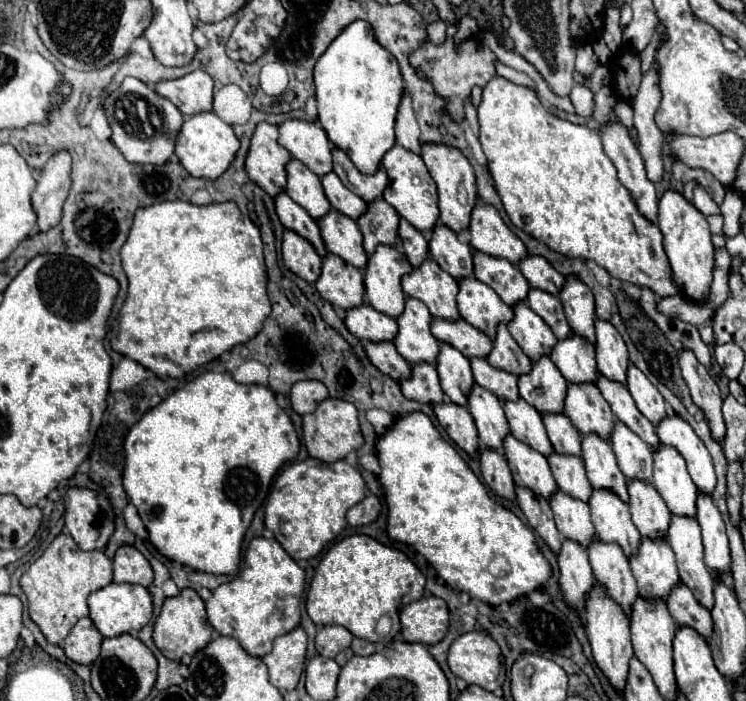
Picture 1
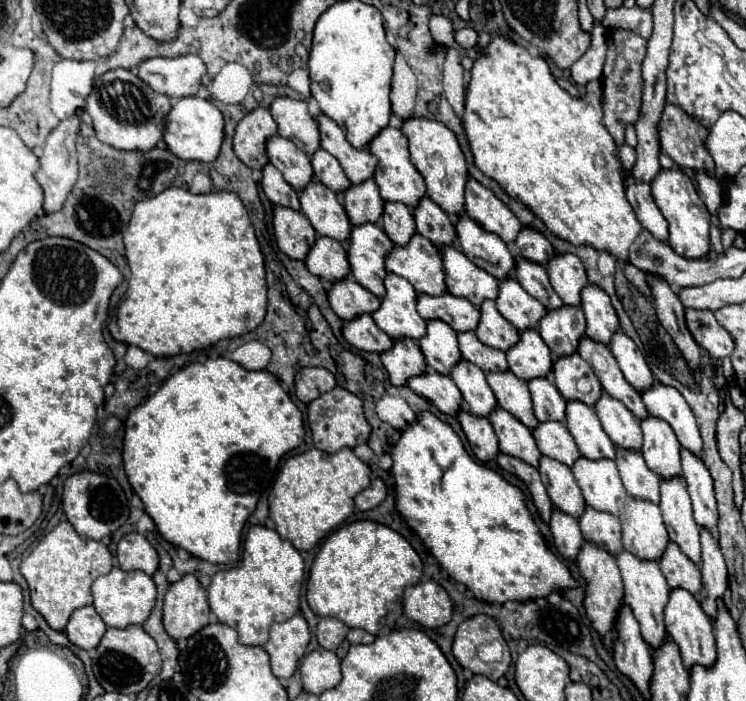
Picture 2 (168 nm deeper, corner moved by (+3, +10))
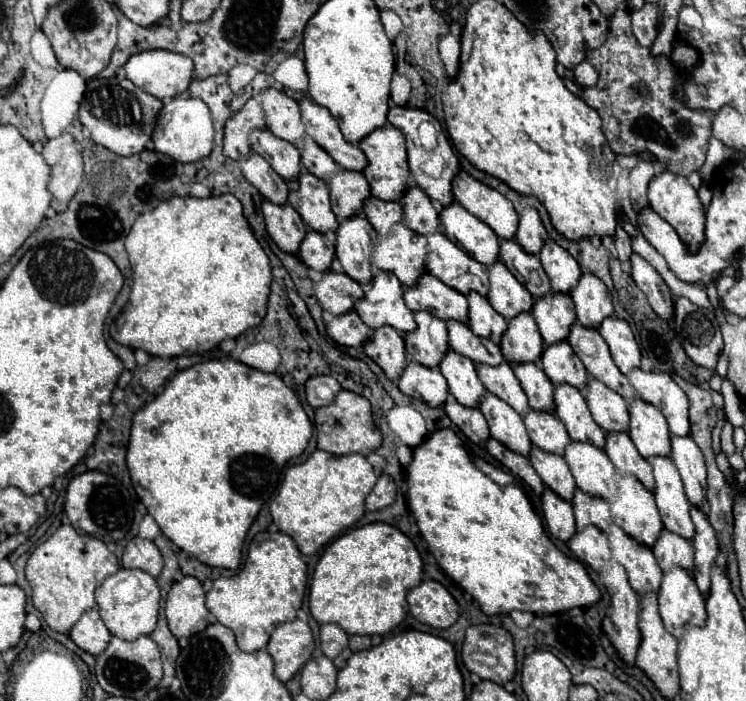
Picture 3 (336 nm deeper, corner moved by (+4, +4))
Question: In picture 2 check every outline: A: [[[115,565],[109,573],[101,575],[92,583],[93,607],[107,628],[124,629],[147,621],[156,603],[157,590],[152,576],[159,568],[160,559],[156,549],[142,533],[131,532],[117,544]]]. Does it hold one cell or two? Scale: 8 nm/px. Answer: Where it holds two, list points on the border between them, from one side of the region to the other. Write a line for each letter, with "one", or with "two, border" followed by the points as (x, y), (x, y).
A: two, border (115, 564), (125, 570), (142, 570), (151, 577)

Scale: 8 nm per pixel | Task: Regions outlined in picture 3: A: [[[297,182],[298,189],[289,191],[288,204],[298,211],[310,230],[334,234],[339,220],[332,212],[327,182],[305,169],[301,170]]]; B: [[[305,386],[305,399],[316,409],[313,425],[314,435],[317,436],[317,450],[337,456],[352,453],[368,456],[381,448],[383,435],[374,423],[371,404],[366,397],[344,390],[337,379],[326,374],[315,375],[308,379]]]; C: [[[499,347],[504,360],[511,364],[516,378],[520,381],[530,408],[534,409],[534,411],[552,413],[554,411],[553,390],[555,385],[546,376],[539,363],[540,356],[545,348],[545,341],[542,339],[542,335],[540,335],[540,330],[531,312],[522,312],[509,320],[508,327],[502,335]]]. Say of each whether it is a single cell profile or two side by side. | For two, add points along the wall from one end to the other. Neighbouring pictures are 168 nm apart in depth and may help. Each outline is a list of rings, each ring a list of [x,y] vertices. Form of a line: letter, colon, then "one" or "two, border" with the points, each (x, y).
A: one
B: two, border (342, 388), (329, 403), (315, 408)
C: two, border (538, 363), (522, 361), (511, 364)

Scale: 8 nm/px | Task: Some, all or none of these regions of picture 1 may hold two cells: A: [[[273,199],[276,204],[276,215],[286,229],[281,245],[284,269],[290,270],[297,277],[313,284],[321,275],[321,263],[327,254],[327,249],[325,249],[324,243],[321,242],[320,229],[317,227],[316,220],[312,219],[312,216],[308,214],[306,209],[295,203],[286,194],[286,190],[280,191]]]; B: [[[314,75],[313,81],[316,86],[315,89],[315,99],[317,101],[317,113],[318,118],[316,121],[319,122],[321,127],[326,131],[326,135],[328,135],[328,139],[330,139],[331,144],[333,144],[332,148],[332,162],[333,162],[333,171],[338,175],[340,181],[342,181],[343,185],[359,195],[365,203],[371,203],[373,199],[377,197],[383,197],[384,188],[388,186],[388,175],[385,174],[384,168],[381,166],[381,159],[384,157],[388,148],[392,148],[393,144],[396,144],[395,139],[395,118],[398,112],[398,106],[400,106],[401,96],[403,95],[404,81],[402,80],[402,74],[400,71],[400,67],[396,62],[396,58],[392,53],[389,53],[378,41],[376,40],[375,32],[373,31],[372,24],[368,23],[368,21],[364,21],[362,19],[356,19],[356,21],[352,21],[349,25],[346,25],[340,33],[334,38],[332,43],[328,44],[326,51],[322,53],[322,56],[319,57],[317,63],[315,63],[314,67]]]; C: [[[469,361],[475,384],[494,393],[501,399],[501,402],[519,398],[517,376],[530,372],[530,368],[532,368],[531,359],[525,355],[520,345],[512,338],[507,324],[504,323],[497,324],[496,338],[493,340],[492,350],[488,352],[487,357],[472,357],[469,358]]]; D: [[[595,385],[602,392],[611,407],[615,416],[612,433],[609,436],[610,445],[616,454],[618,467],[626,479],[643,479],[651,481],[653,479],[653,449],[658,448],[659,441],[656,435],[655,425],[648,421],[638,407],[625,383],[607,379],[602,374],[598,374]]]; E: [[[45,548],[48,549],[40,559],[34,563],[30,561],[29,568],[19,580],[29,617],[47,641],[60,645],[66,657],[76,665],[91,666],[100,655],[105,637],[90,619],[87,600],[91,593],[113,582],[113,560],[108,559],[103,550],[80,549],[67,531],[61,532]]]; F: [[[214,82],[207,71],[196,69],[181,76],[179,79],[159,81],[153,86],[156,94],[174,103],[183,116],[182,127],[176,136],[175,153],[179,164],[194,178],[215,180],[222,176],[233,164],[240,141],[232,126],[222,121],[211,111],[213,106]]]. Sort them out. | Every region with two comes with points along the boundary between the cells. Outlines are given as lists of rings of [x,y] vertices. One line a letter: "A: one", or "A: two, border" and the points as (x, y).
A: two, border (286, 229), (289, 228), (303, 236), (322, 258)
B: two, border (333, 146), (335, 145), (340, 148), (360, 171), (371, 173), (380, 167)
C: two, border (484, 358), (493, 366), (512, 372), (516, 376)
D: two, border (615, 418), (617, 417), (626, 424), (652, 450)
E: two, border (88, 616), (83, 616), (69, 630), (61, 644)
F: two, border (210, 111), (206, 110), (183, 116)

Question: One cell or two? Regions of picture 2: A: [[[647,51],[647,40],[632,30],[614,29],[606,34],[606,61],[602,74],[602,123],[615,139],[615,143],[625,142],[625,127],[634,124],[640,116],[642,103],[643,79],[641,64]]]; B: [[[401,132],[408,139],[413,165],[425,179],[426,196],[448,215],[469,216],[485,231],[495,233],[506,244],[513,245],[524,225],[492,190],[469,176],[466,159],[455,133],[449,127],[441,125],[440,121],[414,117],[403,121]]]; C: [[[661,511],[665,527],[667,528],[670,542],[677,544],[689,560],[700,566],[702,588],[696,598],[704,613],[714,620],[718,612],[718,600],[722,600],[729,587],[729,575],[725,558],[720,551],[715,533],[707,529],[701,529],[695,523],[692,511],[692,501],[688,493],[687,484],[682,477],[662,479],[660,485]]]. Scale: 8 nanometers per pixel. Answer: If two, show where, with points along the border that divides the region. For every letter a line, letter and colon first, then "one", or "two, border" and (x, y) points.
A: one
B: two, border (470, 177), (464, 184), (465, 214)
C: two, border (702, 529), (699, 534), (700, 565)

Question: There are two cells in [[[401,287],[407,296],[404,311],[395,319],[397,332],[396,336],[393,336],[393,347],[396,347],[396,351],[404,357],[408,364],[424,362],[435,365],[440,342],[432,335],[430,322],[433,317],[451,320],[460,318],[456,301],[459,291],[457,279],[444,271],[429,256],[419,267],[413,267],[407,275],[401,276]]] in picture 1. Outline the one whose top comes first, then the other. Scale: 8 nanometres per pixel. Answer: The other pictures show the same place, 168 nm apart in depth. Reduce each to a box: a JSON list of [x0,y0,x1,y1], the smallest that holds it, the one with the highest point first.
[[401,256,460,318],[392,296,440,365]]

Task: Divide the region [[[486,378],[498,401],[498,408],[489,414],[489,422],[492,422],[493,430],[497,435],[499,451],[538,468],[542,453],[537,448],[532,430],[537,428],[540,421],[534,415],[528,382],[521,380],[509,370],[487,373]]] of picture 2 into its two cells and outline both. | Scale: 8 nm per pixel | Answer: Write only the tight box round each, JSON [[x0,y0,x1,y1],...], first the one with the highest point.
[[486,370,540,429],[489,407,542,468]]

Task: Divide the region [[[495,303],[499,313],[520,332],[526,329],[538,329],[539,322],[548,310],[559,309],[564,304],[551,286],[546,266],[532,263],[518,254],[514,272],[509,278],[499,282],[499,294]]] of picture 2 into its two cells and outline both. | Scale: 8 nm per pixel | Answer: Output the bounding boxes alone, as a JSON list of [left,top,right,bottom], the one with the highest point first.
[[511,254,563,310],[495,275,548,332]]

